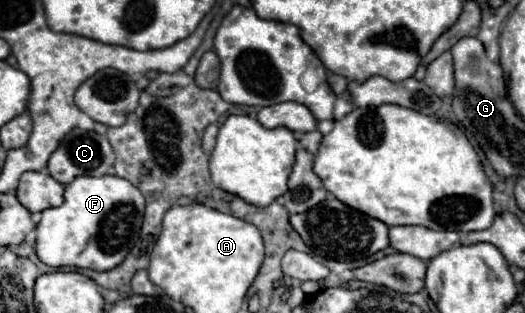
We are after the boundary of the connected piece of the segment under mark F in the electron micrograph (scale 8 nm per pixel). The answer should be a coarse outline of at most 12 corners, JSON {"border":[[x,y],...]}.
{"border":[[77,176],[37,224],[47,266],[111,270],[143,222],[121,176]]}

